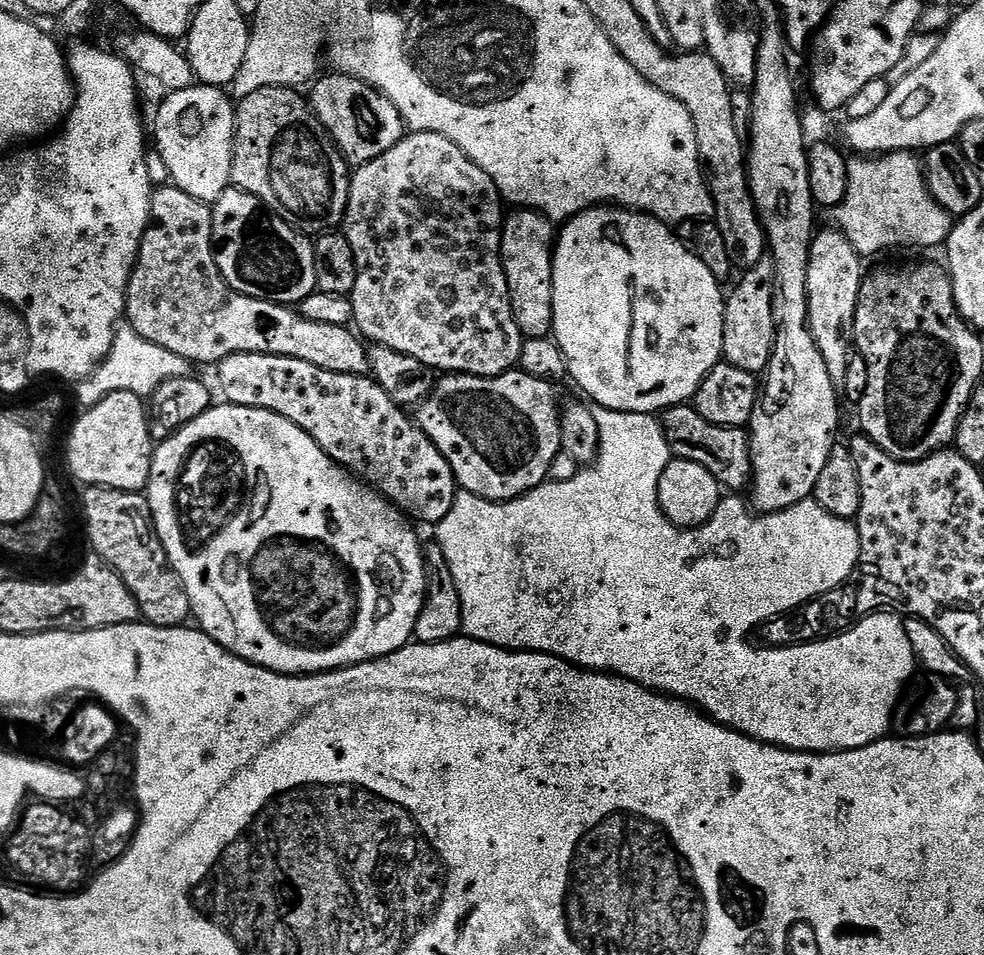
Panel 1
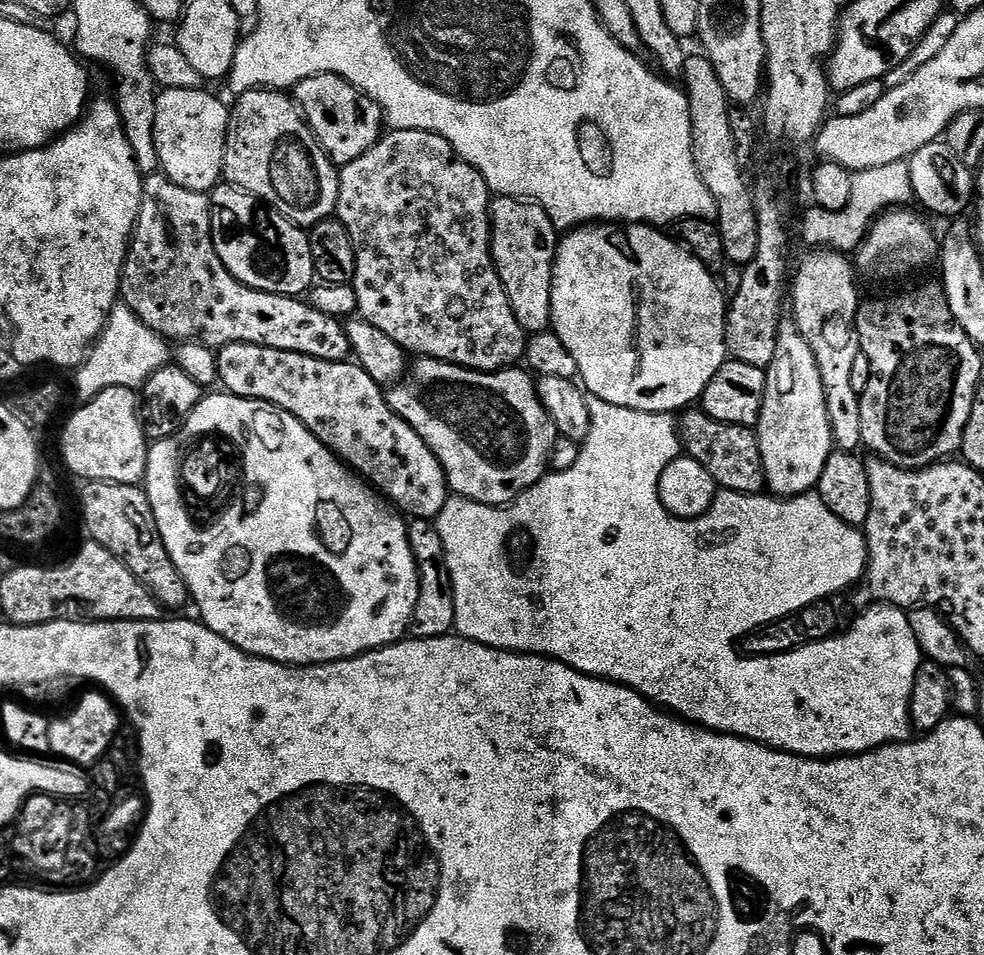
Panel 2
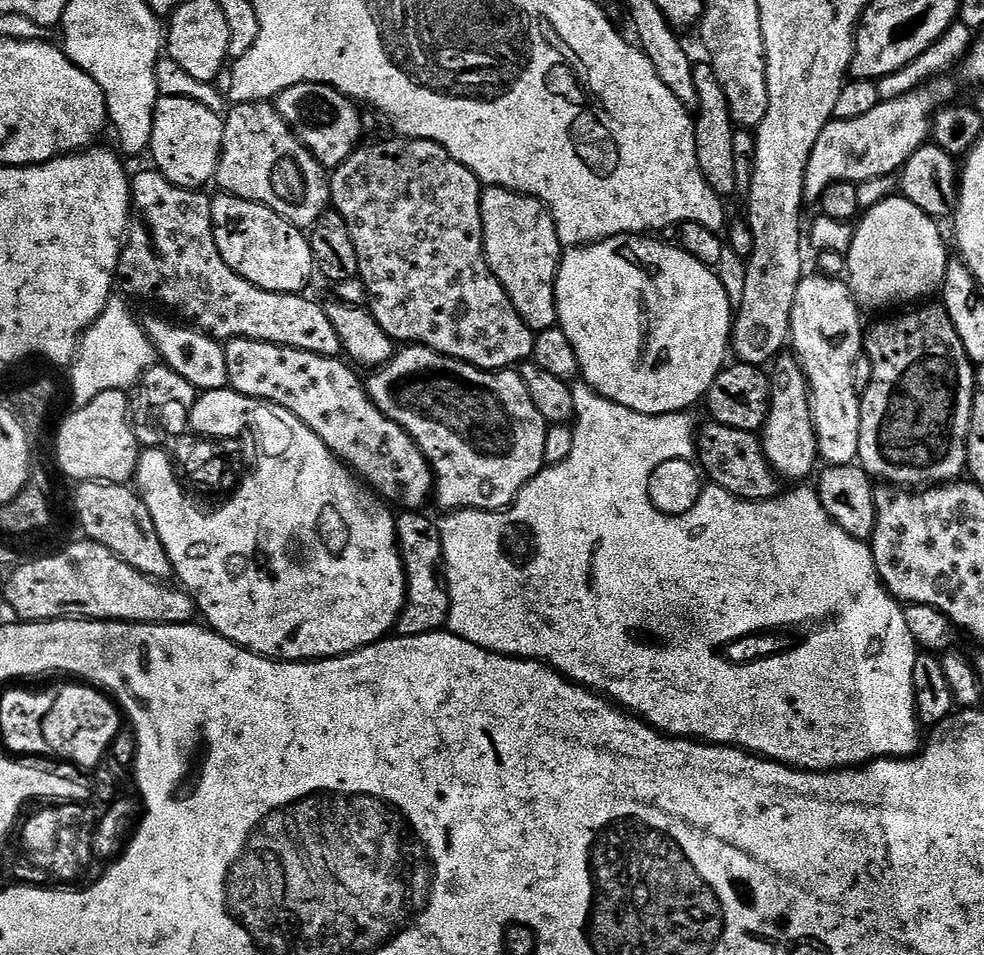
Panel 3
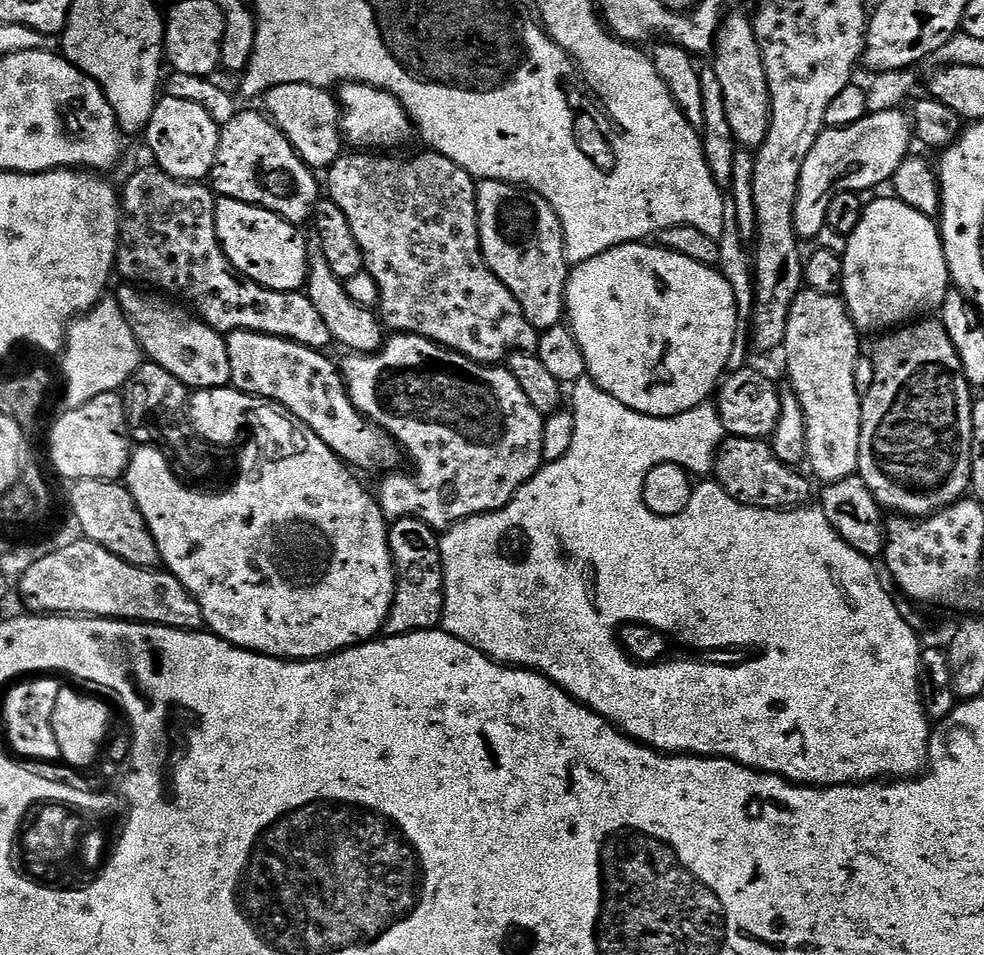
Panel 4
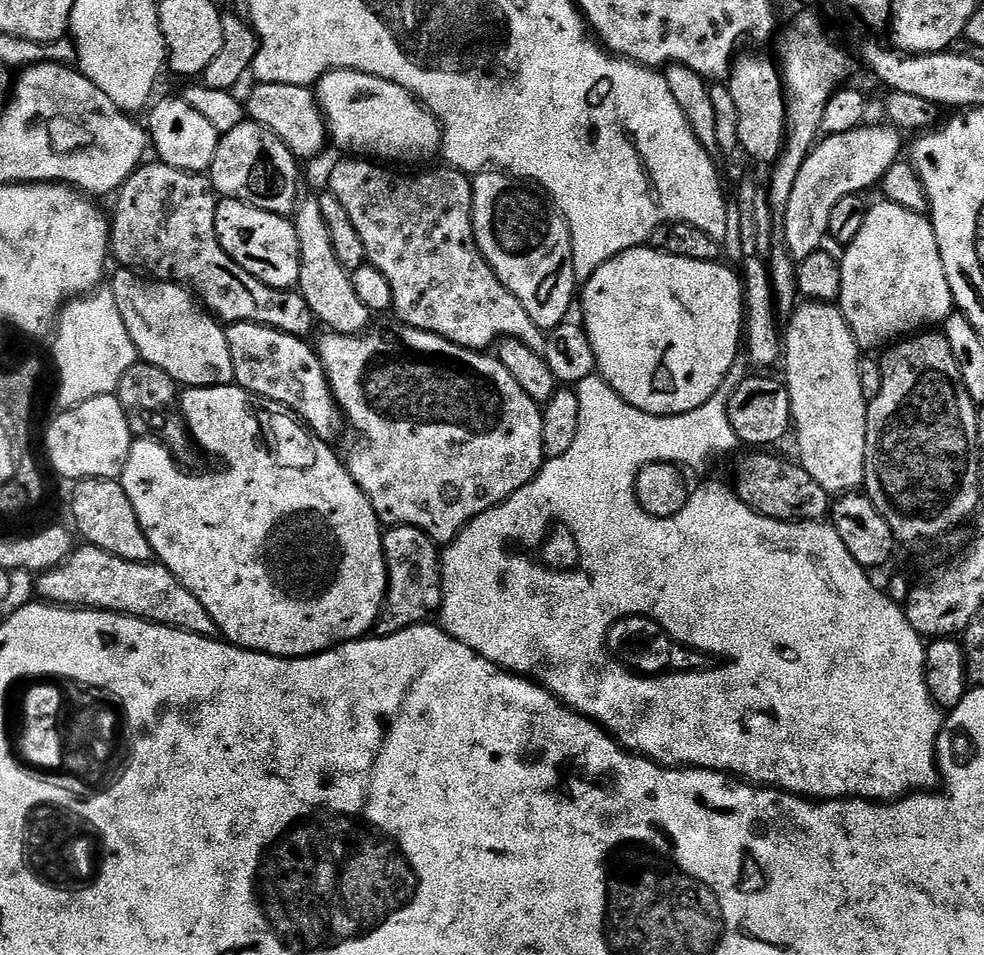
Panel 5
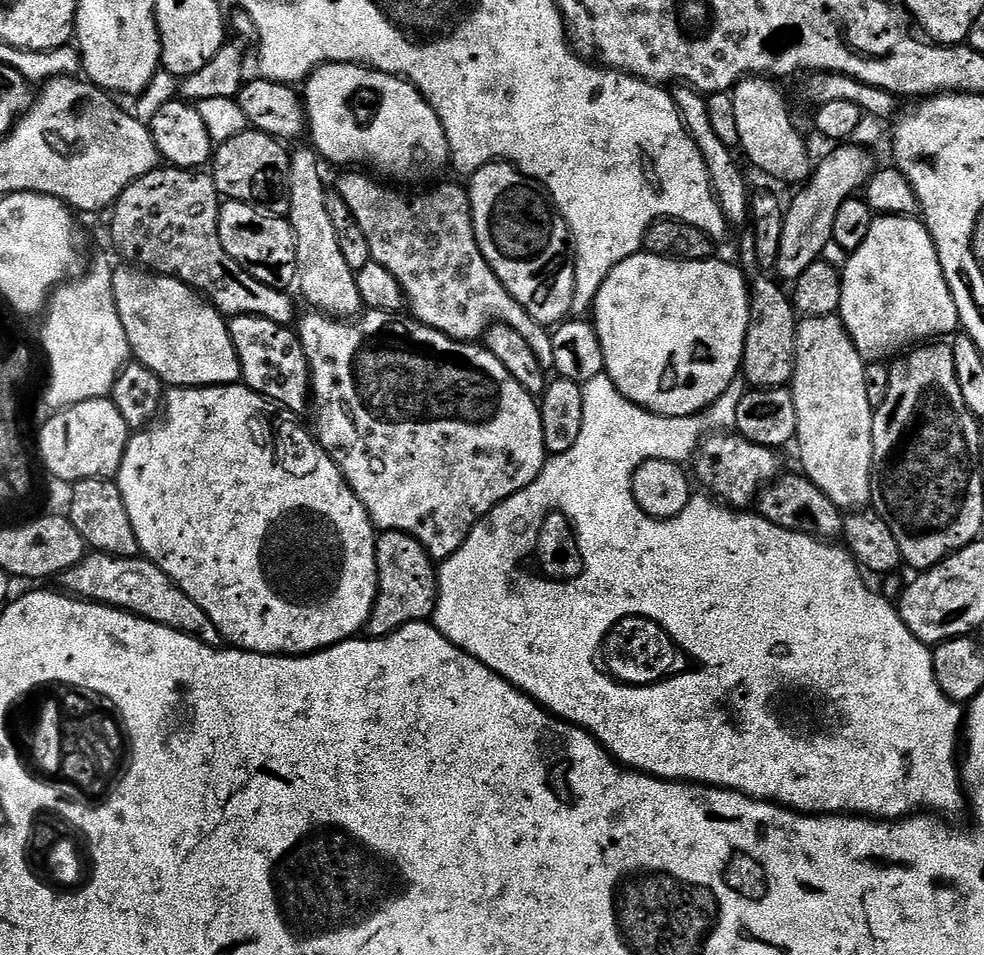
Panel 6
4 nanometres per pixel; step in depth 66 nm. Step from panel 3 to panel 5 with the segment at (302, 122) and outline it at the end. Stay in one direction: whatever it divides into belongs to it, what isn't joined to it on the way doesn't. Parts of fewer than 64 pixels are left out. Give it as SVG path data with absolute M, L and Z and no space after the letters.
M257 83L256 89L246 96L246 116L253 124L261 124L287 146L293 156L301 161L316 156L329 139L328 126L324 123L324 112L317 102L311 87L303 88L293 84Z

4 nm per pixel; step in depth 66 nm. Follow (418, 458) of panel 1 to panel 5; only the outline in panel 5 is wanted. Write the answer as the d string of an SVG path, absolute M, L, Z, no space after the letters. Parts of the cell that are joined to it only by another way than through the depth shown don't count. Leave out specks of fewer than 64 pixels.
M229 324L226 328L230 346L230 362L234 362L234 381L253 396L267 400L269 405L279 406L291 415L299 418L309 432L319 440L332 442L340 432L342 409L336 403L332 388L324 373L317 349L308 345L307 339L279 332L276 328L267 328L265 324Z

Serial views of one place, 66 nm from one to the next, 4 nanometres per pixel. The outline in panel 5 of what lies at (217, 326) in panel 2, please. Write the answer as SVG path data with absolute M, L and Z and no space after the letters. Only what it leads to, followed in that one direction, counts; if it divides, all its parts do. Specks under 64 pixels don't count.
M145 162L121 186L115 200L116 213L110 216L110 252L121 269L175 282L181 288L189 289L197 301L225 325L265 324L267 328L276 328L291 336L311 337L312 327L317 327L318 321L299 291L271 288L258 282L258 278L246 274L246 270L242 270L242 266L222 250L216 233L218 196L207 175L183 172L169 164Z

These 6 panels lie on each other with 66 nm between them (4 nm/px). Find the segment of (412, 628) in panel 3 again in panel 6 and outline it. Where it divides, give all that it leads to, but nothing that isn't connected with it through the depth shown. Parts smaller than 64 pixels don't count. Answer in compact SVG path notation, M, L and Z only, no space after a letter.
M381 531L376 538L376 596L366 623L369 637L389 636L407 624L427 621L436 608L438 568L427 550L405 532Z

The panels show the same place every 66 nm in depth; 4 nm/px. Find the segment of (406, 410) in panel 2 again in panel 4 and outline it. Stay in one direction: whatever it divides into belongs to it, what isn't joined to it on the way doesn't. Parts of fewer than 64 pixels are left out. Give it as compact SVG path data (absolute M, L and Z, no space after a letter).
M392 334L385 339L383 346L375 352L367 354L352 354L347 357L349 360L342 364L342 375L344 385L348 387L348 397L354 402L354 406L368 420L376 424L384 432L388 432L395 438L401 449L412 459L412 464L416 467L416 473L412 477L403 476L403 471L397 470L391 474L385 475L380 484L378 499L380 509L384 511L385 517L389 521L401 520L407 516L418 518L426 522L431 528L437 530L447 530L456 524L459 520L465 520L471 516L480 516L484 512L496 512L499 508L504 508L512 500L512 495L523 486L523 484L540 471L545 463L542 454L542 430L544 429L545 417L540 415L538 410L522 394L522 386L508 373L507 367L493 366L490 364L479 364L462 354L452 352L440 344L430 342L421 336L409 336L407 334Z

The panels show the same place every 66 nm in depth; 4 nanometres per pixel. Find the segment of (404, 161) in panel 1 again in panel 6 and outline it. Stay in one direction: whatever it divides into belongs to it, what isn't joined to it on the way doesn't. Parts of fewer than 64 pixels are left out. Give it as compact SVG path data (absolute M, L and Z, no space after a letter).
M348 170L337 184L335 191L346 202L350 214L358 222L362 234L366 234L366 246L370 246L371 263L382 266L396 279L400 289L404 291L406 308L411 319L427 328L446 334L451 340L476 342L483 337L493 324L505 324L510 330L518 330L522 338L526 338L530 350L534 350L534 358L546 370L552 368L552 338L549 329L543 324L534 322L522 306L498 282L494 270L486 262L482 250L476 241L472 225L472 207L468 201L467 191L456 184L440 184L429 192L420 192L417 196L407 196L404 192L395 192L387 183L373 178L360 170Z

